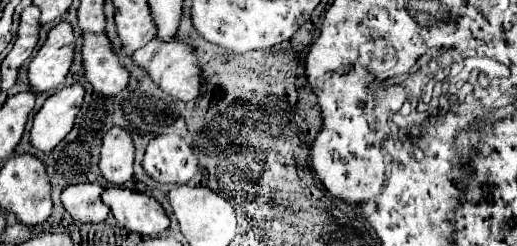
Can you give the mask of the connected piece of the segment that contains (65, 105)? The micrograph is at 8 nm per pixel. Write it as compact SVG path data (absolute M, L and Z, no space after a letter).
M73 83L53 93L33 119L31 143L37 151L49 153L65 135L73 129L79 107L83 105L85 89L81 83Z

